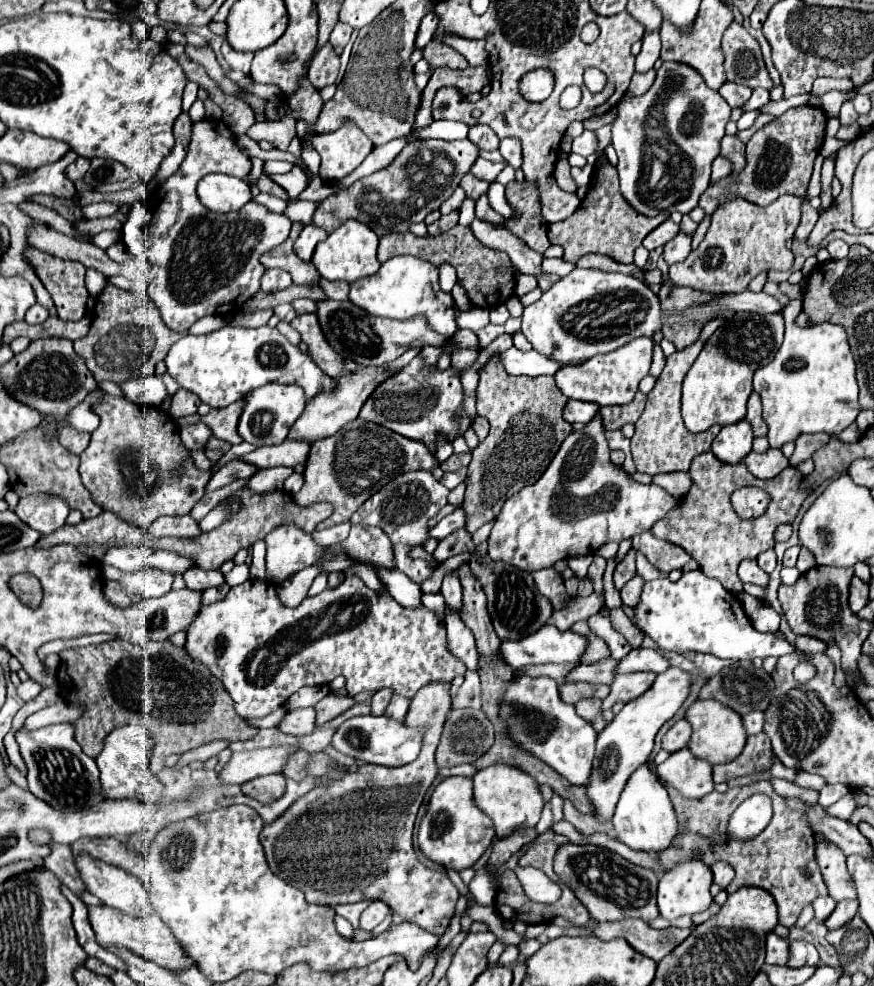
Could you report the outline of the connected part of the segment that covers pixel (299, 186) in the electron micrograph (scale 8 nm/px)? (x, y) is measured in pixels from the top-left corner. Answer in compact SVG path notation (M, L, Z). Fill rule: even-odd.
M293 167L287 175L271 175L271 179L275 183L279 183L289 193L291 199L295 199L307 187L307 183L309 183L307 175L299 167Z

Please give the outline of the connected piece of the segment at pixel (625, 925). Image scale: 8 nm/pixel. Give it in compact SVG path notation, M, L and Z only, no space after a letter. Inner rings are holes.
M631 919L631 921L619 921L615 925L597 925L593 929L593 935L599 939L615 939L623 937L627 943L637 949L639 953L661 961L667 953L671 953L679 943L683 943L689 937L691 929L653 929L645 921Z

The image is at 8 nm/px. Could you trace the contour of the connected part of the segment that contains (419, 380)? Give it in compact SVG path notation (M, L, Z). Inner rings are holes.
M415 357L407 367L399 369L395 375L377 385L377 389L365 401L359 419L383 425L409 439L419 439L435 451L437 433L445 433L449 439L465 433L469 417L465 415L461 401L463 387L459 381L459 373L453 367L449 367L447 371L431 369L431 373L423 373L423 365L419 365L419 357ZM455 413L461 413L461 421L455 421Z

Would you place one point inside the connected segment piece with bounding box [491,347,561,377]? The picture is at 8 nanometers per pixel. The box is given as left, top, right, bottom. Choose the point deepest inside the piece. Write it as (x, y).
(517, 363)

